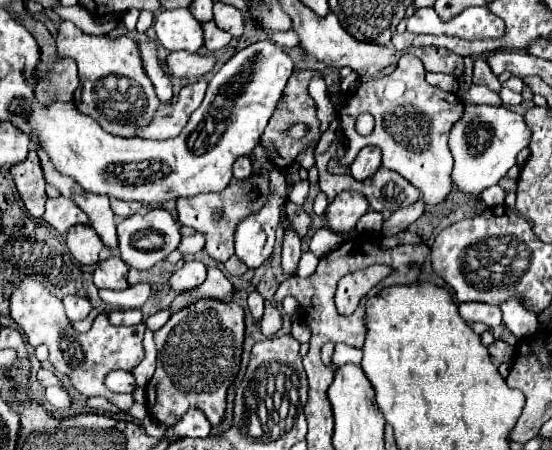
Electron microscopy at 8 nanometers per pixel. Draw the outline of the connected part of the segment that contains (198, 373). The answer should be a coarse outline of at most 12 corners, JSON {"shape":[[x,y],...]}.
{"shape":[[201,299],[155,331],[149,409],[217,427],[239,373],[243,309]]}

